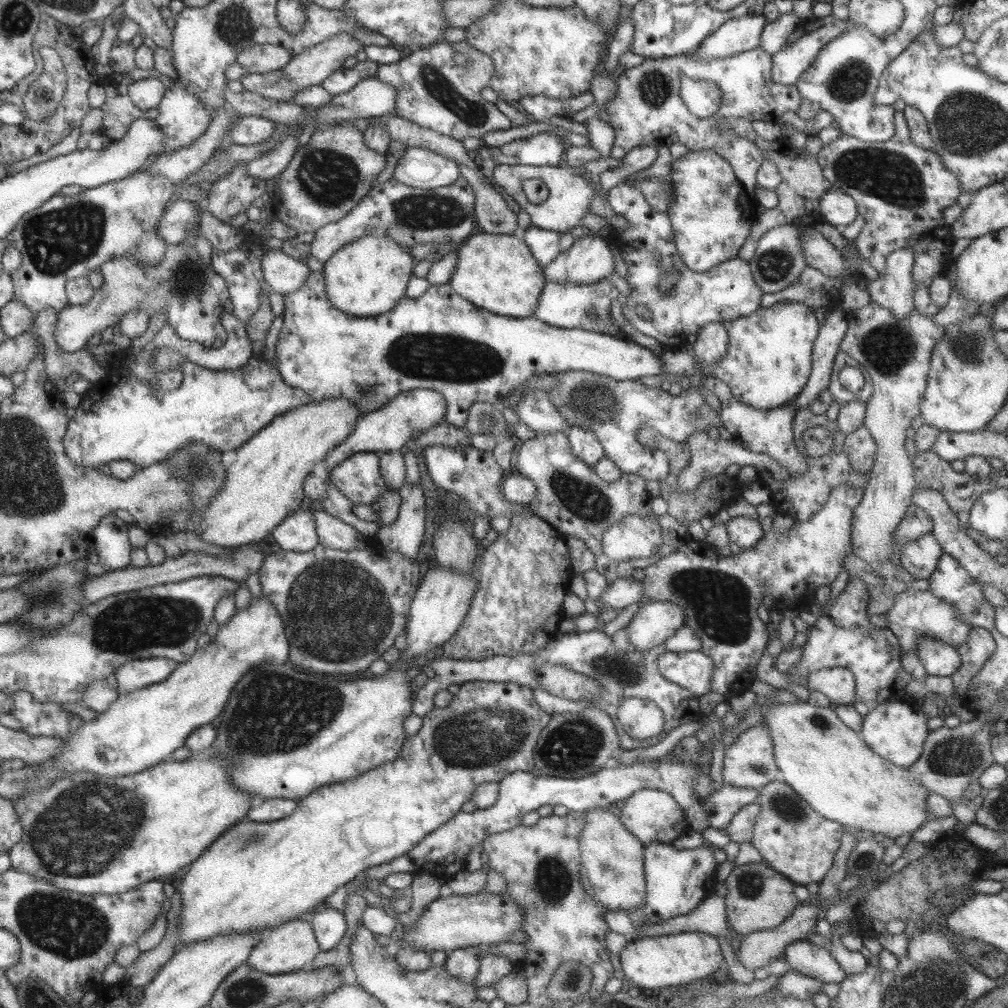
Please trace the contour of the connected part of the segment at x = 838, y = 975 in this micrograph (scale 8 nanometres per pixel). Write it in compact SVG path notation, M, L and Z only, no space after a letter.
M815 940L793 941L783 949L782 954L789 971L800 972L823 983L839 983L847 975L828 953L827 947L818 947Z

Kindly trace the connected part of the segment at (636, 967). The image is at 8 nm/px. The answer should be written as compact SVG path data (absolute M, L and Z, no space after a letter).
M701 932L633 938L626 941L618 955L623 977L629 985L651 994L666 987L697 984L699 980L715 974L724 966L717 939Z

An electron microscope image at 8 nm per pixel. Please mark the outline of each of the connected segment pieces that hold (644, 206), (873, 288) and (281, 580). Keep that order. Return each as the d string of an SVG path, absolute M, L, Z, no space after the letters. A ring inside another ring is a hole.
M618 187L609 189L606 201L613 212L623 216L627 229L621 231L625 250L630 292L620 296L622 315L637 332L651 336L665 349L683 346L687 334L697 334L704 324L735 320L750 315L760 307L762 290L755 284L746 260L733 257L720 262L705 272L689 270L681 260L673 242L673 230L667 213L654 211L644 198L633 189ZM675 267L679 273L676 286L663 296L657 290L658 276L663 269Z
M901 248L886 256L886 267L877 279L867 281L870 300L890 310L895 318L906 318L913 313L912 266L916 251Z
M376 535L371 537L372 545L365 548L352 548L351 550L339 550L333 548L325 548L317 543L310 551L295 552L287 551L276 547L267 555L265 560L259 568L259 583L261 585L261 593L267 600L270 600L275 608L275 612L280 616L284 627L284 634L289 643L288 662L293 662L301 668L311 668L313 672L327 672L327 674L351 674L351 672L362 672L373 662L373 660L380 658L381 654L389 647L394 646L395 637L404 633L410 610L410 603L419 582L419 564L416 560L409 560L409 558L400 555L398 552L386 549L383 546L376 546L374 544L377 540Z

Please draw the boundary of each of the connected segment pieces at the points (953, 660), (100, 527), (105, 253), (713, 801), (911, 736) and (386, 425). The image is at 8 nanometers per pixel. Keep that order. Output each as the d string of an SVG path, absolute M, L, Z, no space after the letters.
M919 638L914 650L928 675L949 676L961 664L956 648L933 638Z
M114 514L101 517L92 532L95 552L101 566L115 571L130 565L132 549L128 539L130 525Z
M135 172L121 180L83 189L72 196L56 193L35 210L23 214L4 239L21 255L19 268L10 274L12 298L21 301L33 316L44 308L54 308L58 312L68 303L64 284L72 278L87 276L89 272L100 272L101 263L131 255L140 265L158 265L165 250L165 242L155 234L155 226L163 216L173 190L172 182L159 173Z
M723 783L718 791L703 799L702 807L707 813L710 826L725 829L733 814L742 806L755 803L757 795L757 789L732 787Z
M900 696L879 702L863 718L860 737L863 742L881 758L895 764L895 766L909 768L922 753L922 746L926 736L928 718L921 708L910 701L904 701Z
M413 389L400 392L381 408L366 412L358 417L351 434L332 448L322 460L328 472L348 456L358 452L397 452L411 446L413 436L429 430L436 424L444 424L446 402L441 393L429 389Z

